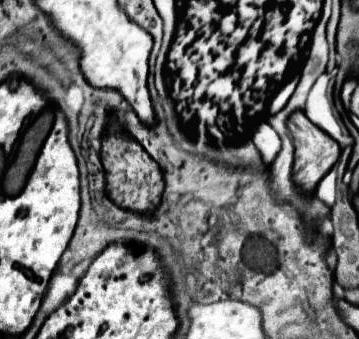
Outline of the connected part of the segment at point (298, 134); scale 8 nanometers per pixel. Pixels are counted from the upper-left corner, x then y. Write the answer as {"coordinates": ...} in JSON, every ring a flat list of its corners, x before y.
{"coordinates":[[295,112,289,122,287,122,291,136,293,136,293,144,295,144,295,162,293,162,293,180,299,192,303,192,305,196,311,196,319,184,319,180,335,166,335,162,339,160,341,148,339,144,327,136,323,130,319,130,303,112]]}

